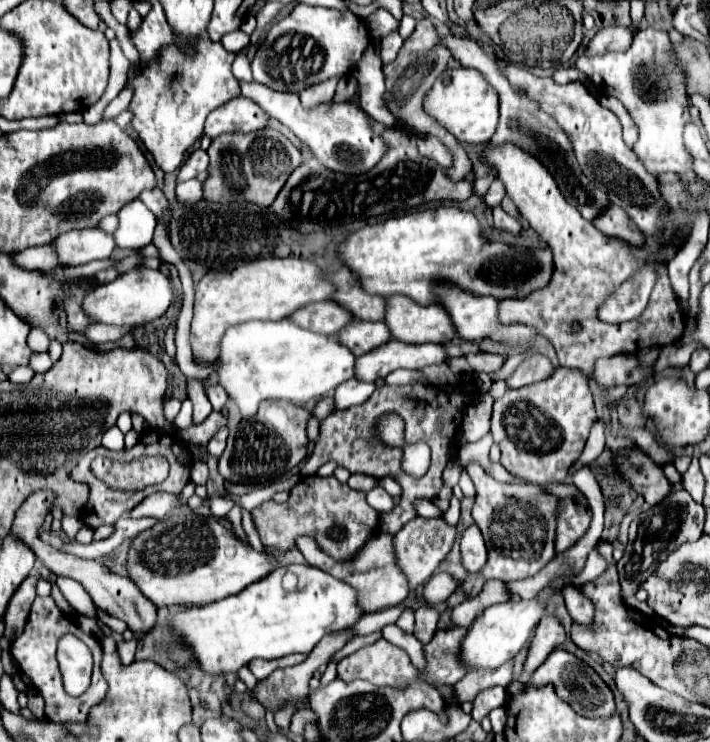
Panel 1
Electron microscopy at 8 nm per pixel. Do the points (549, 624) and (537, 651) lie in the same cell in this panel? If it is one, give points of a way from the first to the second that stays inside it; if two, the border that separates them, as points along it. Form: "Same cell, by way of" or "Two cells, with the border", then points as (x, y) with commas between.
Same cell, by way of (551, 639)

